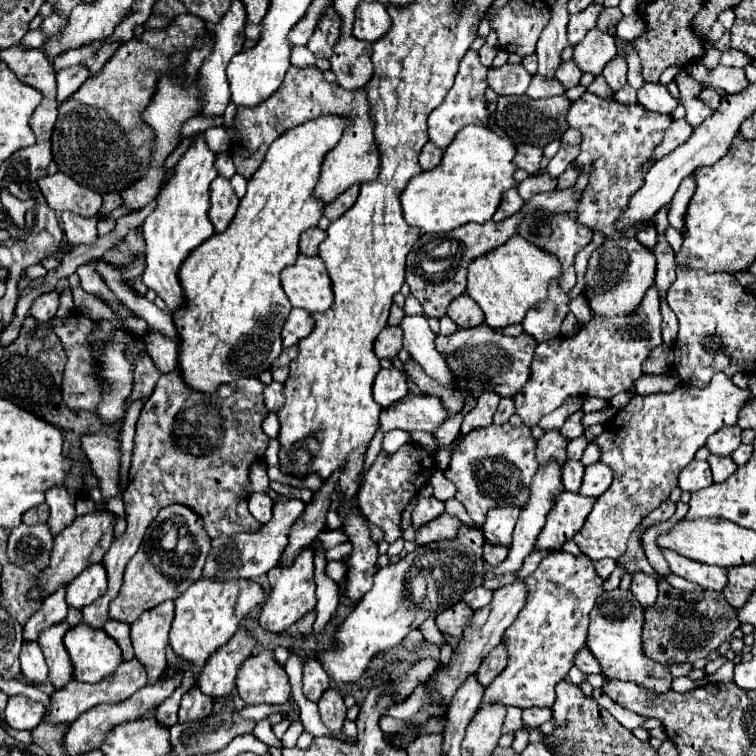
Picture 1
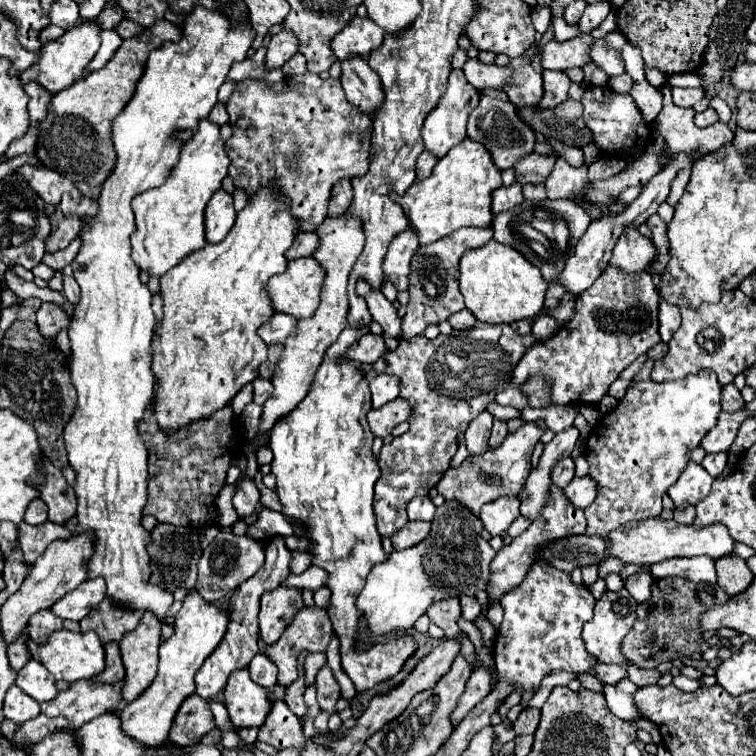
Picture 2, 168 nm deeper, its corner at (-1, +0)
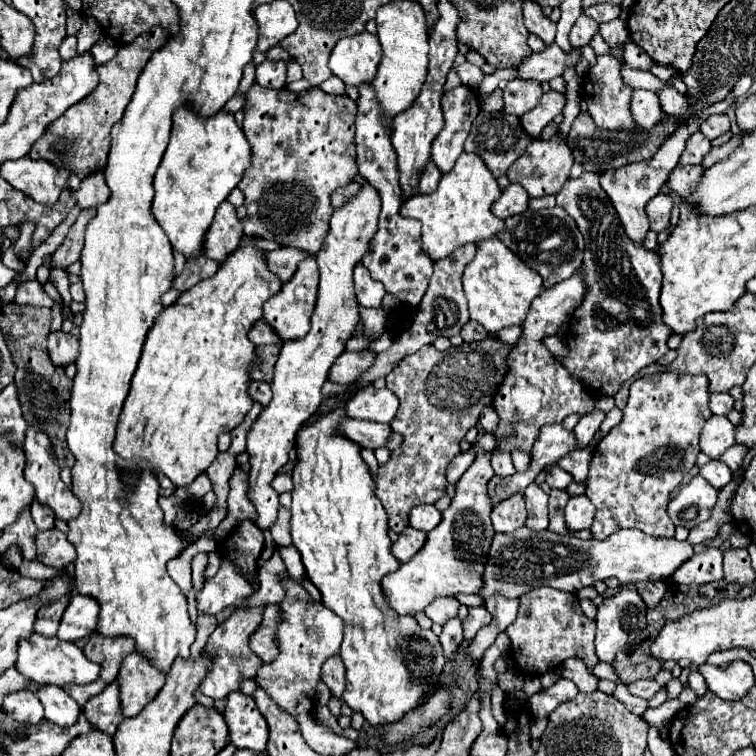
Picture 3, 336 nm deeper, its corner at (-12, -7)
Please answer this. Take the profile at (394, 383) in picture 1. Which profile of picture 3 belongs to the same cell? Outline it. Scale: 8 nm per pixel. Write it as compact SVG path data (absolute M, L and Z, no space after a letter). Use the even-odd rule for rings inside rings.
M366 386L348 400L346 414L350 418L360 418L360 420L392 422L396 410L398 410L396 394L392 394L388 388L376 390L374 386Z

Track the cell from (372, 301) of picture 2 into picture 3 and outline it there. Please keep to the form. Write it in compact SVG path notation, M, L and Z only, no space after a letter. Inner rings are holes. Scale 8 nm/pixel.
M358 264L354 270L354 286L356 286L356 296L358 296L360 306L382 308L382 298L386 294L384 284L372 280L372 276L362 264Z

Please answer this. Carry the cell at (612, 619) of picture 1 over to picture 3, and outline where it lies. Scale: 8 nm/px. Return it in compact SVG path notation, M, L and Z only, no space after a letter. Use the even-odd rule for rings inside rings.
M626 586L616 596L606 598L598 606L598 614L596 614L596 654L598 658L612 664L616 654L624 650L624 646L632 642L632 636L640 634L644 626L646 626L646 604L634 586Z

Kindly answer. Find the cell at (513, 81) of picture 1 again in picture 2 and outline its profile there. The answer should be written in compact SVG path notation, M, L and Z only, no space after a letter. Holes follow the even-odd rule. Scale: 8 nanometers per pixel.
M467 59L463 65L463 73L467 77L467 81L483 91L483 89L499 89L501 91L501 83L505 83L505 79L509 77L511 69L505 67L497 67L497 65L485 65L477 59Z

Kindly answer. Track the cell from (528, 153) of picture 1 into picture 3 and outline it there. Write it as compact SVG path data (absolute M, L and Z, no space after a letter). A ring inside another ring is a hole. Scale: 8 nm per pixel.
M480 112L476 116L476 120L472 122L472 130L466 138L464 150L478 154L486 162L486 166L492 170L492 174L498 178L508 172L512 162L516 162L516 158L520 158L520 154L524 154L524 150L528 148L530 142L532 142L532 136L524 134L524 128L520 126L518 116L504 114L504 112Z

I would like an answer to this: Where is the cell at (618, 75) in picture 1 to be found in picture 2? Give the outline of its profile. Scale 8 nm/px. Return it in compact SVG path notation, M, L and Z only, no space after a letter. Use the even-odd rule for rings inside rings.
M595 39L591 43L591 53L589 55L591 55L593 63L599 65L609 77L615 77L615 75L625 73L621 53L617 49L613 49L605 39Z

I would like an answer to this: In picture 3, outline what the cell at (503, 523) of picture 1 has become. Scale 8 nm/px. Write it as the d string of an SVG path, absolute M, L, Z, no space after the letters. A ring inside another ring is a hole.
M514 494L508 500L500 502L494 506L492 514L492 524L496 532L514 532L524 526L526 522L526 504L522 494Z

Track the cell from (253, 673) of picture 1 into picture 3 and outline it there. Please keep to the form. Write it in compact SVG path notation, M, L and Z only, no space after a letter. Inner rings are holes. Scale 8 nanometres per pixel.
M242 692L228 694L224 718L230 730L230 742L236 748L250 748L262 752L268 740L268 722L260 714L252 696Z

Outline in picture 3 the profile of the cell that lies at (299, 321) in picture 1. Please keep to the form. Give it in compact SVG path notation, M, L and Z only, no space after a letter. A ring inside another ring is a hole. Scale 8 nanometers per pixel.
M256 322L254 328L248 332L248 338L258 346L276 344L276 334L272 334L272 326L268 326L266 322Z

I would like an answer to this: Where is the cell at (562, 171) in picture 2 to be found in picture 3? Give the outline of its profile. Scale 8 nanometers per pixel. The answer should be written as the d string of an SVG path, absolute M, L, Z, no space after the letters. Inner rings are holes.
M584 172L580 178L568 178L562 190L556 194L556 202L576 220L578 230L586 240L584 264L580 270L586 274L588 286L584 302L574 312L568 332L564 336L564 342L570 352L564 358L560 358L560 364L564 364L564 368L586 390L596 392L600 396L614 396L628 378L632 378L644 366L660 360L670 350L666 342L672 332L668 330L668 326L664 326L660 310L660 256L658 252L644 250L642 246L636 246L626 238L620 218L608 194L604 194L600 186L600 176L596 172Z

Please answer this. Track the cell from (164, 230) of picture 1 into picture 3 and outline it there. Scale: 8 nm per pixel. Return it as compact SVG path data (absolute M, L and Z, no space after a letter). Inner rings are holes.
M188 108L176 110L170 144L154 176L154 200L152 200L152 214L160 224L160 228L166 232L174 252L184 254L186 258L202 256L202 244L212 224L214 212L218 204L222 204L228 198L228 194L238 186L248 164L250 164L250 144L246 142L244 132L236 126L232 114L220 110L212 118L198 118Z

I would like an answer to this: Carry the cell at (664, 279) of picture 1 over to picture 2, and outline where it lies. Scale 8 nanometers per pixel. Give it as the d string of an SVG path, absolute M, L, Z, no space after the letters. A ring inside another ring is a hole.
M655 213L647 219L647 225L653 233L653 243L659 251L659 261L655 263L655 271L661 273L665 269L665 251L667 251L667 245L669 245L669 241L667 241L667 223Z

